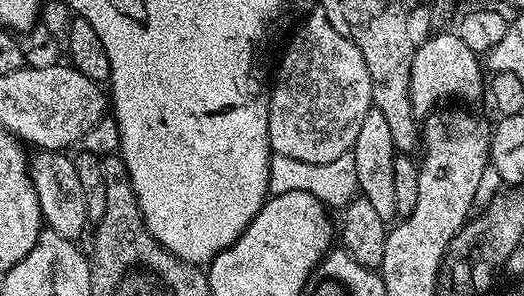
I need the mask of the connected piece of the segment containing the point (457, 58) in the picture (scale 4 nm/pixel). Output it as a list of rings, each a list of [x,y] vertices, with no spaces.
[[[457,33],[435,35],[432,39],[425,40],[424,43],[422,40],[415,49],[411,80],[409,81],[409,97],[413,105],[413,113],[416,117],[426,117],[444,101],[462,101],[464,104],[471,105],[474,99],[479,99],[482,95],[484,98],[485,75],[483,79],[483,71],[485,72],[485,67],[480,56],[473,49],[469,49],[469,45],[465,45],[465,41],[461,41],[461,37]]]

